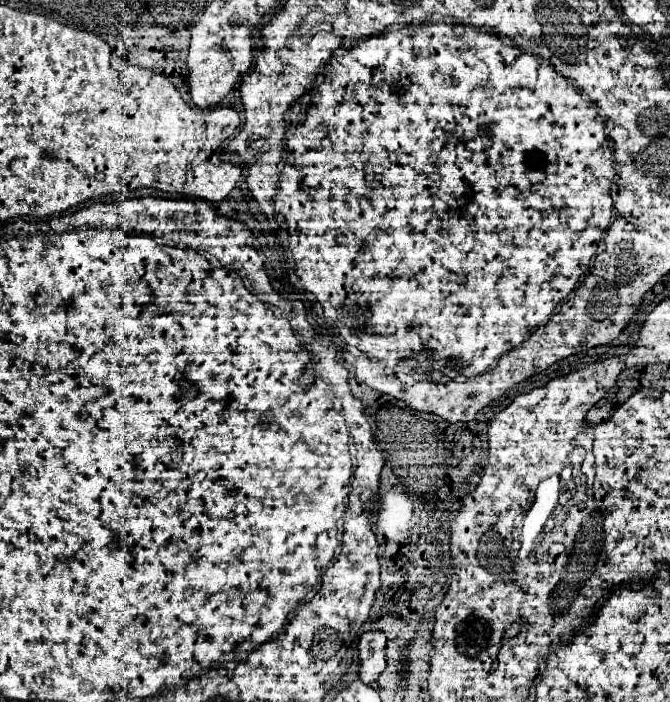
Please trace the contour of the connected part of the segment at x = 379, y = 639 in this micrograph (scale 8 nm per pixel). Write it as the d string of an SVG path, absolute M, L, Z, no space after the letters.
M366 631L360 637L358 651L360 651L360 681L372 683L378 679L378 675L386 667L384 659L384 649L386 649L386 635L382 631Z

